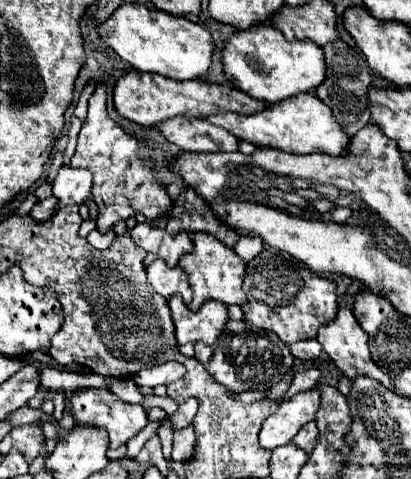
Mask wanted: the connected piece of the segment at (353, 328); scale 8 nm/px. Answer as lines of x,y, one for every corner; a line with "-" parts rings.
342,297
340,299
340,309
338,309
338,315
334,321
326,323
320,333
318,333
318,341
320,345
324,347
324,351
328,353
328,357
334,361
334,365
350,379
354,381
358,375
366,375
366,377
372,377
376,379
378,383
382,383
386,389
394,391
394,385
390,383
390,375
382,373
382,369
370,359
370,349
368,349
368,337
366,333
362,331
362,327
358,325
358,321
354,319
352,311
350,311
350,297

